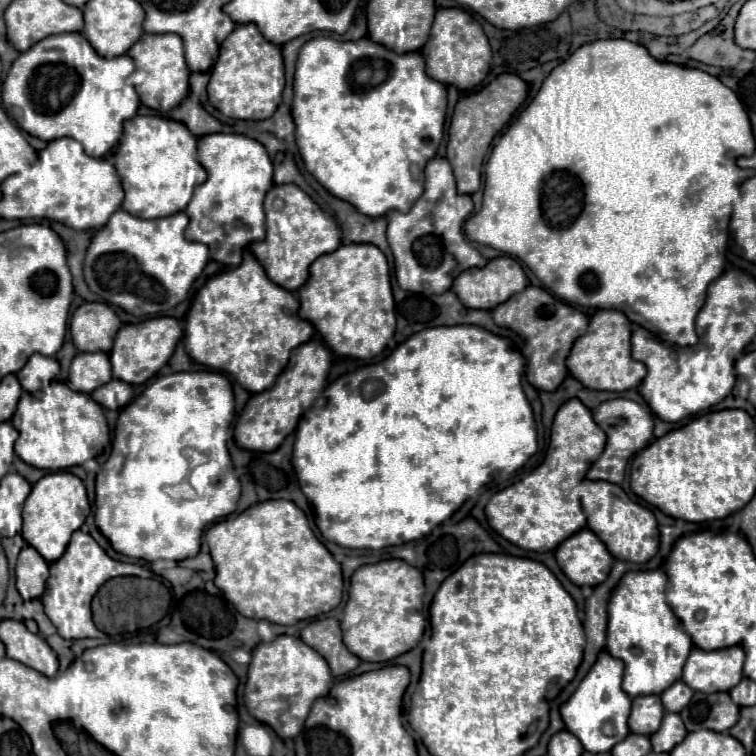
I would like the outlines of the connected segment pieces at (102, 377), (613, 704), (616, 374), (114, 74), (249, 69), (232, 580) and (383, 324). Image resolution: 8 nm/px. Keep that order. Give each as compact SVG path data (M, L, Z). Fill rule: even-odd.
M79 353L69 369L69 385L73 391L93 393L97 387L109 383L111 367L107 353Z
M603 651L587 677L581 681L577 691L561 705L561 717L567 725L567 729L581 739L585 751L611 751L613 743L617 739L625 739L629 735L627 719L631 711L631 697L621 689L621 679L623 679L623 663L615 657L611 657L607 651ZM611 723L613 725L613 735L603 733L603 725Z
M601 309L587 327L587 333L579 337L567 357L569 373L593 391L627 391L639 387L645 377L645 365L631 357L631 323L621 311Z
M81 33L53 35L35 43L29 51L21 53L15 59L2 84L1 102L8 116L29 135L43 141L71 137L85 147L87 155L103 157L119 141L125 119L137 115L139 95L125 81L133 71L135 63L131 57L121 55L115 59L105 59L93 51L89 41Z
M253 23L237 25L233 33L221 43L219 59L211 71L207 93L209 103L231 119L269 119L281 103L281 91L285 85L281 49L259 33Z
M263 501L233 519L219 521L209 527L207 543L217 569L215 585L245 617L295 625L341 603L341 565L313 535L305 513L291 501Z
M343 243L333 253L321 255L309 271L309 279L299 287L301 319L313 323L333 353L355 359L377 357L395 333L389 263L381 249L365 243Z

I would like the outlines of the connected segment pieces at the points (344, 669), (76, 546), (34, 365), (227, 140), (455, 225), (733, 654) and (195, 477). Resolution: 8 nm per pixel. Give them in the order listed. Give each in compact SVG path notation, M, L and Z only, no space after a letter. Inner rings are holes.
M333 617L311 621L301 631L301 639L325 657L335 677L341 677L359 665L359 659L343 645L339 621Z
M75 531L69 547L65 549L65 555L57 559L55 563L49 565L51 577L47 579L47 591L43 593L41 601L45 605L45 615L47 615L47 605L49 605L49 619L57 627L59 635L63 639L83 639L83 637L103 637L103 633L95 627L91 619L91 599L97 593L97 589L113 577L121 575L135 575L135 577L153 577L153 573L141 565L135 563L121 563L111 559L99 545L97 541L83 531Z
M31 355L27 365L17 373L17 379L25 391L39 391L55 380L59 373L59 363L55 357Z
M213 133L199 139L199 163L207 171L207 181L195 187L193 197L185 209L191 223L185 229L189 241L199 241L209 247L211 259L237 267L243 261L243 251L253 243L265 239L265 211L263 199L273 187L273 163L265 147L245 135Z
M435 157L425 167L425 193L411 207L409 213L391 211L387 215L387 239L395 257L395 277L401 289L437 295L445 293L453 279L469 267L485 267L481 253L469 249L471 245L463 237L463 223L473 211L469 195L459 195L455 189L455 177L447 159Z
M739 645L717 651L695 647L685 663L683 679L693 691L707 695L709 691L729 691L729 687L735 687L743 679L743 661L745 653Z
M193 371L193 373L173 373L173 375L167 375L167 377L159 377L155 383L151 383L145 391L143 391L143 395L141 397L137 397L135 401L131 401L129 403L129 407L125 407L123 411L121 411L121 415L119 415L119 419L117 419L117 427L115 427L115 437L113 437L113 449L111 449L111 457L107 459L107 463L101 466L101 470L97 473L97 511L95 511L95 523L97 523L97 527L101 529L101 533L109 539L109 543L111 543L111 547L117 551L117 553L121 553L121 555L127 555L127 557L133 557L133 559L145 559L145 561L155 561L155 559L169 559L169 561L183 561L183 559L189 559L189 557L195 557L197 553L199 553L199 547L201 547L201 535L203 535L203 529L205 529L205 525L209 525L209 523L213 523L215 519L219 519L219 517L225 517L225 515L231 515L233 511L235 511L235 507L237 507L237 501L239 501L239 495L241 495L241 485L239 485L239 481L237 481L237 477L233 475L233 463L231 463L231 458L229 454L229 450L227 447L227 440L229 439L229 433L231 432L233 425L235 424L235 407L234 407L234 396L233 391L231 391L231 383L227 381L227 377L225 375L221 375L221 373L213 373L213 371ZM183 449L195 449L195 451L199 451L199 453L205 453L205 457L185 457L183 455ZM191 461L201 461L199 465L195 465L195 469L189 473L189 467L191 467ZM187 473L189 473L189 485L195 489L195 499L175 499L175 497L171 497L169 493L165 493L165 489L163 487L169 487L169 485L177 485L177 483L181 483L185 477L187 477Z

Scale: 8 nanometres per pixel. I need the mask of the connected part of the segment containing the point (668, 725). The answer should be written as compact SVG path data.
M665 713L659 731L649 739L653 743L653 751L669 753L677 743L681 743L681 739L685 739L685 735L687 735L687 729L681 723L681 717L677 713Z

